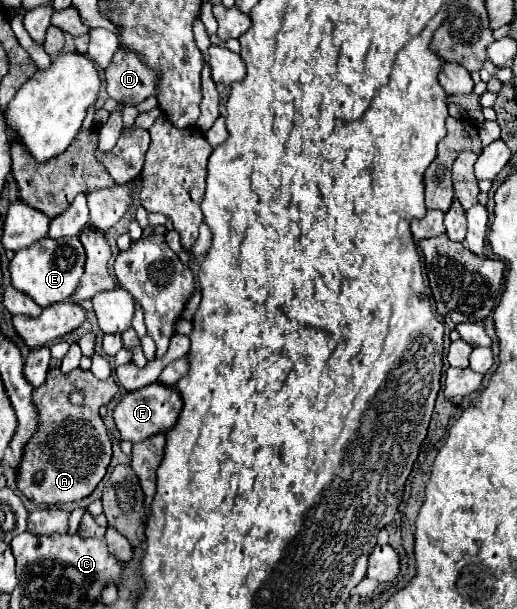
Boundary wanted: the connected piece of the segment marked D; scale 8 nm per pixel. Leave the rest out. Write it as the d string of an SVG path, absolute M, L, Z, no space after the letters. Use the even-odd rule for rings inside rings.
M118 46L106 68L106 82L110 98L138 106L146 98L158 94L160 72L148 66L140 54L128 54L128 50L120 50Z

